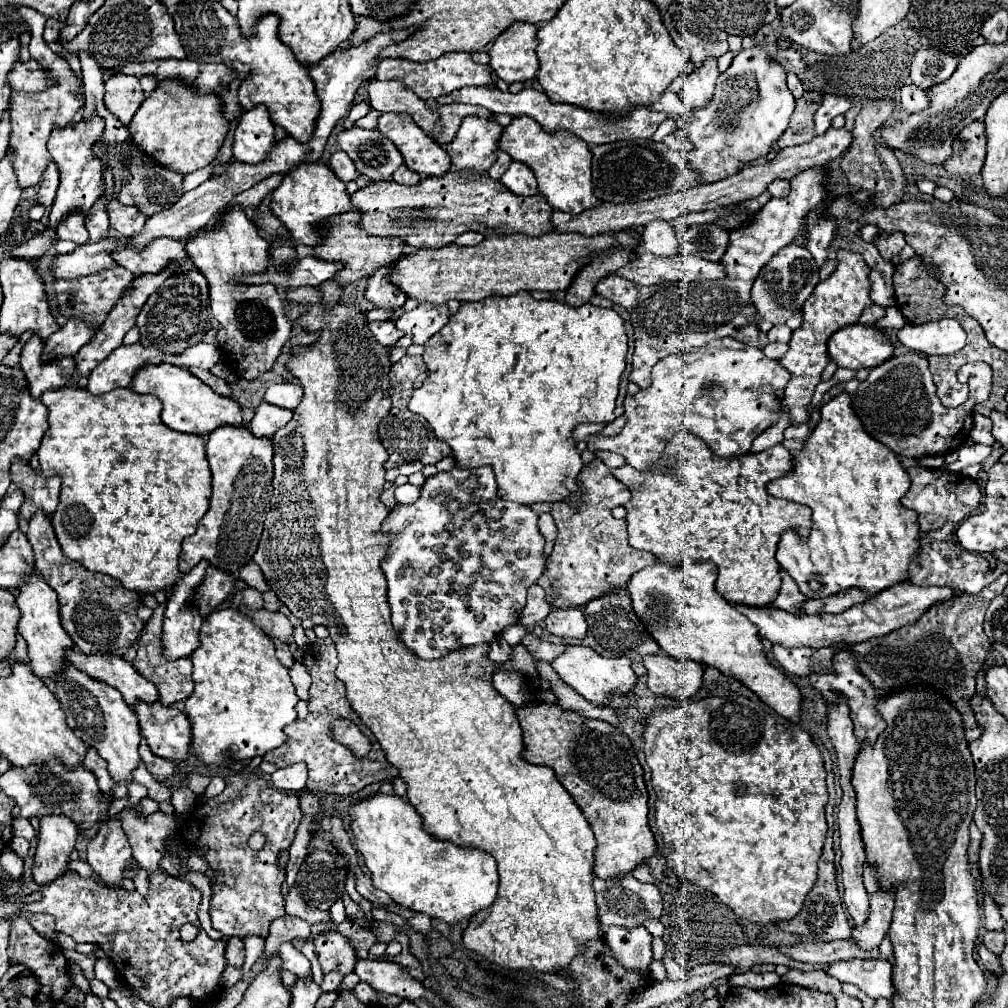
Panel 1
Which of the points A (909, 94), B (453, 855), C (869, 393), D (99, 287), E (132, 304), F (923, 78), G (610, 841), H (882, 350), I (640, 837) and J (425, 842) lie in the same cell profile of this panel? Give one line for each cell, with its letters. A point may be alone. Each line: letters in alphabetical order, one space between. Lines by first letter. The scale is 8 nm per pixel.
A
B J
C
D
E
F
G I
H

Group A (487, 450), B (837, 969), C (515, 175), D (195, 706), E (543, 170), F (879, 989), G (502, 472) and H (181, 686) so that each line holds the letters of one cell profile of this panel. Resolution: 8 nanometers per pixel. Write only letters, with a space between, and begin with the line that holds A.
A G
B F
C
D
E
H

